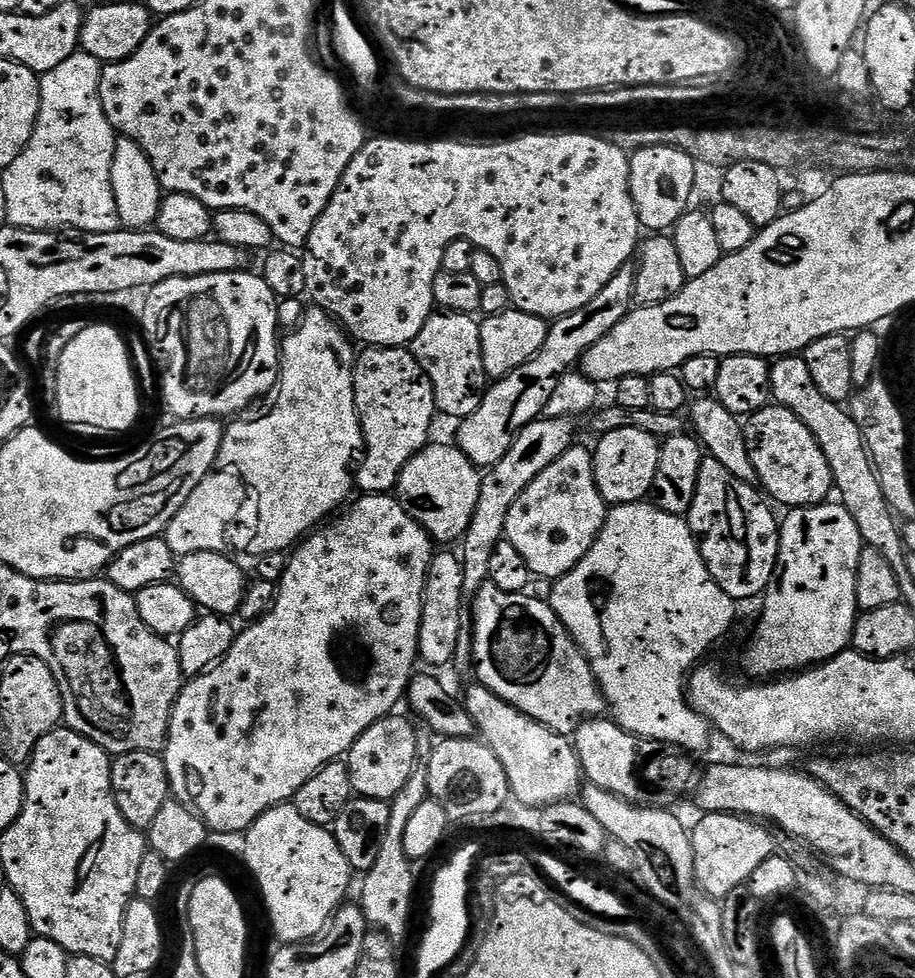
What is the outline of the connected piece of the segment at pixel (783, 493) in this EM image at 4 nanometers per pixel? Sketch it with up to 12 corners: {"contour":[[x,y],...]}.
{"contour":[[789,408],[747,417],[759,487],[788,510],[833,495],[830,462]]}

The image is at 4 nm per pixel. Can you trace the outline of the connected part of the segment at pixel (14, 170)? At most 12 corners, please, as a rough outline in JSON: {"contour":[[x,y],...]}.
{"contour":[[101,60],[40,76],[26,150],[2,172],[7,223],[121,227]]}

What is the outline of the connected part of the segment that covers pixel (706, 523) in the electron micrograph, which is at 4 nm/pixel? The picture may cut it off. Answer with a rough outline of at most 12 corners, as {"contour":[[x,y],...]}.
{"contour":[[705,455],[686,519],[714,582],[763,597],[780,524]]}

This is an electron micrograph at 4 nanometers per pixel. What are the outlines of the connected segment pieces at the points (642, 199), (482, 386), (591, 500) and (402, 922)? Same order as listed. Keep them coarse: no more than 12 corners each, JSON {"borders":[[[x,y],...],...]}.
{"borders":[[[666,145],[631,153],[641,229],[664,234],[689,211],[698,164]],[[433,311],[410,351],[437,409],[463,418],[490,378],[480,320]],[[573,446],[522,490],[504,535],[555,582],[608,510],[592,452]],[[418,766],[390,801],[390,827],[358,903],[393,941],[408,932],[414,861],[406,825],[429,799]]]}

